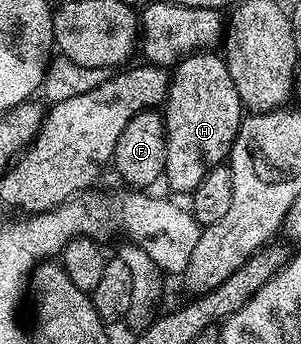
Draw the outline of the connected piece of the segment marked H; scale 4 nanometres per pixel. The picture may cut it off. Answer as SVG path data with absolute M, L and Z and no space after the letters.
M216 51L179 58L170 73L168 96L162 109L166 127L166 167L163 180L176 193L191 194L206 179L206 171L225 164L240 130L242 106L230 79L228 62Z

